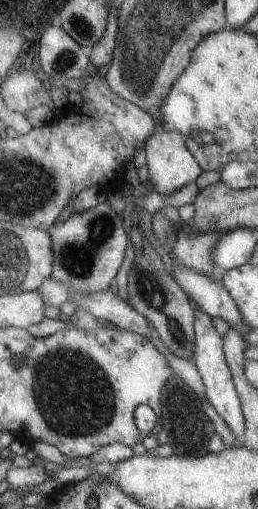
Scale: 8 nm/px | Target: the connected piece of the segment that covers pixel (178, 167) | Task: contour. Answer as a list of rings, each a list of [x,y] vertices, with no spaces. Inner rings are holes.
[[[162,122],[154,130],[154,134],[146,140],[145,151],[146,164],[150,173],[149,180],[152,182],[154,190],[164,194],[164,196],[176,192],[176,190],[196,180],[202,174],[202,167],[195,159],[195,155],[187,148],[187,139],[180,132],[164,130]]]

